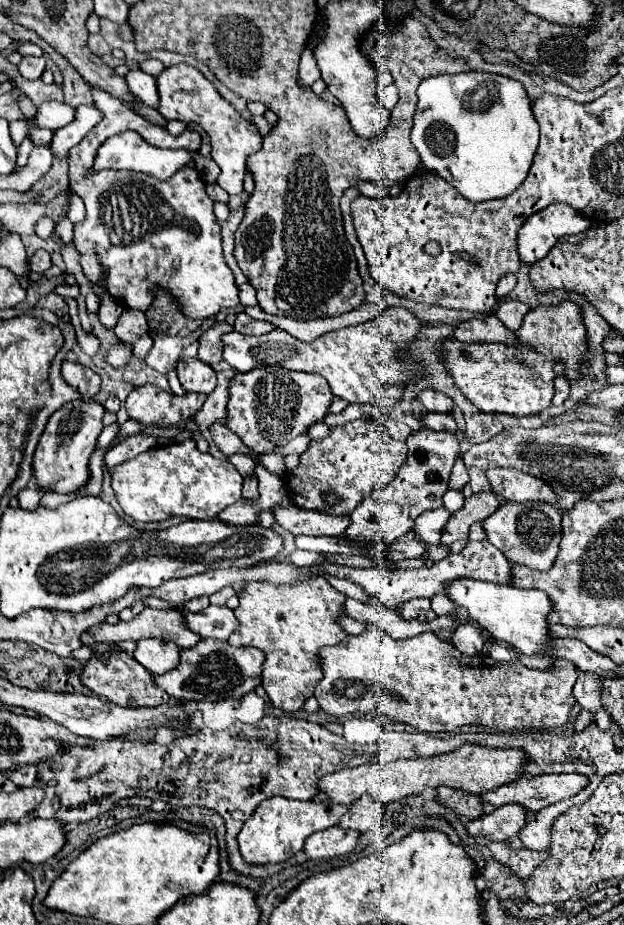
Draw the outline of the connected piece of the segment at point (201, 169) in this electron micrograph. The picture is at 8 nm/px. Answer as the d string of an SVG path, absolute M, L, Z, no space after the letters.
M124 131L120 135L108 137L100 145L92 169L94 169L94 173L98 173L102 169L116 169L116 171L124 169L124 171L144 173L144 175L150 175L150 177L160 179L160 181L168 181L176 171L180 171L184 167L192 167L192 161L194 161L194 169L198 171L198 175L200 175L200 179L204 183L216 183L216 179L220 175L220 169L218 169L218 165L212 159L206 159L200 153L190 151L190 149L162 149L162 147L154 147L148 141L144 141L140 133Z

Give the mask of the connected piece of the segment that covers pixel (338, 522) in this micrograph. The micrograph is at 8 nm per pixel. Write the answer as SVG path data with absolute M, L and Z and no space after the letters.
M274 507L276 509L276 521L288 529L294 535L344 535L346 529L352 525L352 519L348 515L336 517L328 513L318 511L306 511L302 507Z

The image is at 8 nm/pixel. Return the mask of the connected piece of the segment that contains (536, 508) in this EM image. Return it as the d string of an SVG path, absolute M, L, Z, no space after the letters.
M504 501L490 517L482 521L488 541L504 553L512 563L528 565L538 571L550 569L558 553L560 537L560 511L548 503L510 503Z

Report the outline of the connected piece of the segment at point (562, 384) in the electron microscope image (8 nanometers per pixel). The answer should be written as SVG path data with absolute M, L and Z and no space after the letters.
M556 365L556 393L554 393L554 399L552 399L552 403L554 405L564 405L564 401L568 399L568 395L570 395L570 385L568 385L568 381L566 381L566 377L562 375L562 367L560 365Z

